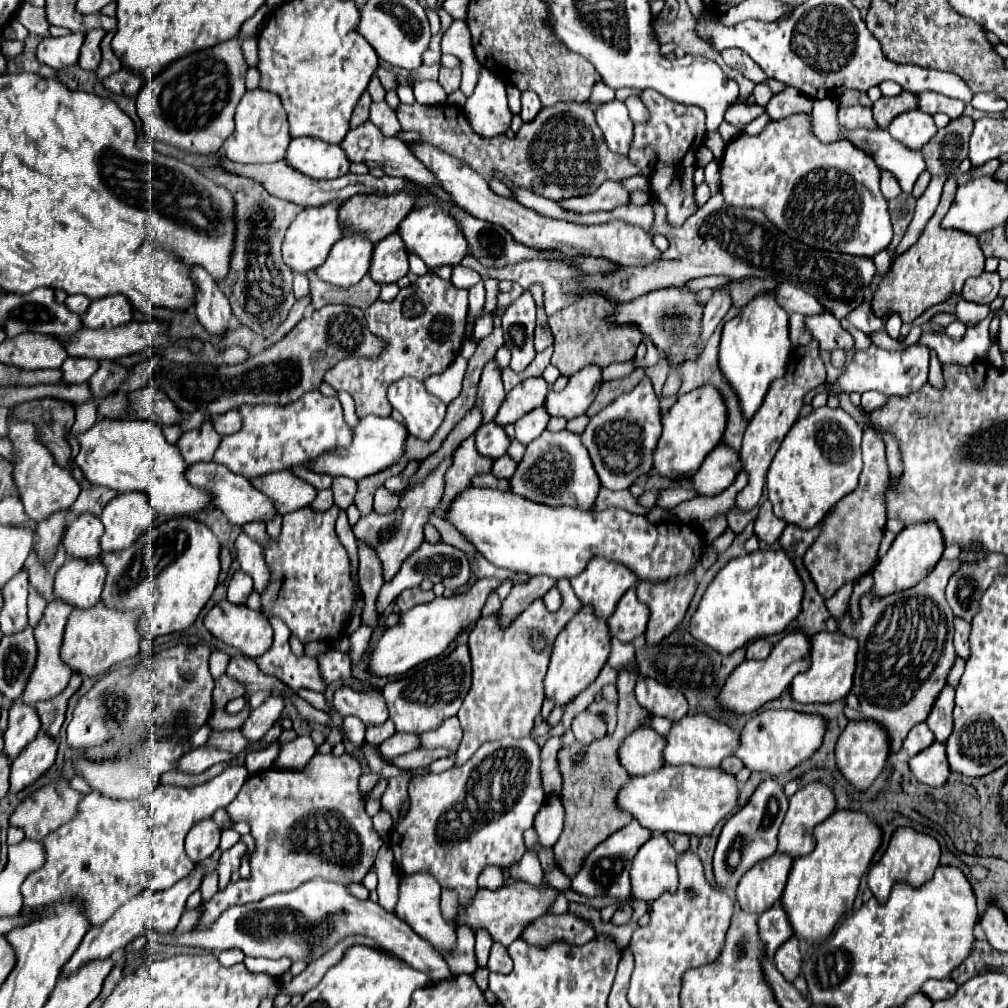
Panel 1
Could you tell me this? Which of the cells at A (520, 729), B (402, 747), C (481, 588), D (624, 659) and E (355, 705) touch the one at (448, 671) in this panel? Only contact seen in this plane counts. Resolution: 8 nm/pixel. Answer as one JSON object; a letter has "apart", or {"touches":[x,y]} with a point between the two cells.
{"A":{"touches":[471,678]},"B":{"touches":[407,732]},"C":{"touches":[414,669]},"D":"apart","E":{"touches":[386,705]}}

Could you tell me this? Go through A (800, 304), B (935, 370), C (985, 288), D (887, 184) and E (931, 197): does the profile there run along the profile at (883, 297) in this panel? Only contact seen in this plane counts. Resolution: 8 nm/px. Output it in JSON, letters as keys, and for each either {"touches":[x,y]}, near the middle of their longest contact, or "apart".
{"A":"apart","B":"apart","C":{"touches":[968,279]},"D":"apart","E":{"touches":[927,222]}}

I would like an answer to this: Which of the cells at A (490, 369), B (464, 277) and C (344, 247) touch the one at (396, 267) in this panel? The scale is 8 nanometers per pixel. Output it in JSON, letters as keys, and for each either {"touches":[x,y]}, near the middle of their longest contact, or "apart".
{"A":"apart","B":"apart","C":{"touches":[371,258]}}

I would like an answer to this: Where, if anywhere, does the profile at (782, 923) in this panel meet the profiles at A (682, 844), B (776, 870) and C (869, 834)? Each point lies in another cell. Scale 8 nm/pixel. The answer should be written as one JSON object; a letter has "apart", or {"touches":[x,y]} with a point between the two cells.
{"A":"apart","B":{"touches":[770,907]},"C":{"touches":[788,917]}}

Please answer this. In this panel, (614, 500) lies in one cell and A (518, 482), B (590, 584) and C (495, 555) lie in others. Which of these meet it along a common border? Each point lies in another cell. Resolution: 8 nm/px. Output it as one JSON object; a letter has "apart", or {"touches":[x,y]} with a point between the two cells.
{"A":{"touches":[596,497]},"B":"apart","C":{"touches":[621,508]}}

